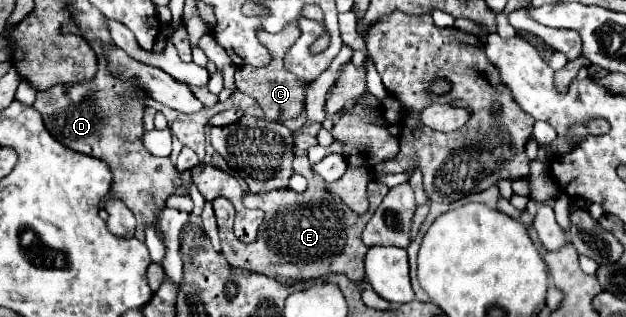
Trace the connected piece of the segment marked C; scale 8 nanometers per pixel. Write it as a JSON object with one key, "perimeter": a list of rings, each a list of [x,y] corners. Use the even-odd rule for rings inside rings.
{"perimeter":[[[273,55],[273,61],[267,67],[256,68],[250,65],[242,65],[237,67],[234,74],[237,89],[243,91],[245,95],[251,95],[253,99],[259,101],[261,109],[265,111],[267,119],[271,121],[285,121],[285,119],[293,119],[303,105],[305,99],[305,81],[299,81],[295,75],[291,75],[289,71],[285,71],[283,67],[283,55],[281,59],[277,59],[277,55]]]}

